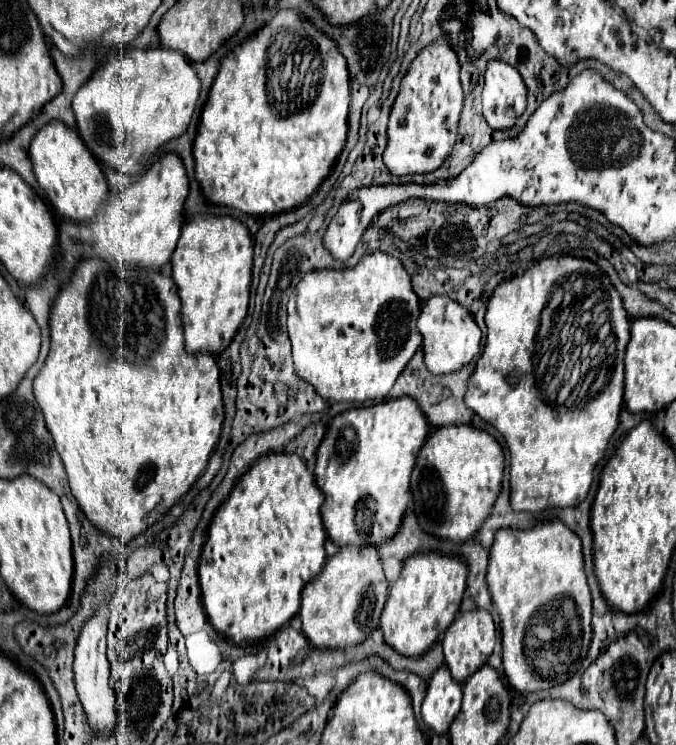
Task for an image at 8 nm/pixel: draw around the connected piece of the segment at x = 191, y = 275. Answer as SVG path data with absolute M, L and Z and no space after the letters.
M196 216L182 226L178 246L172 256L172 278L182 300L182 322L186 336L186 350L196 352L224 352L236 336L248 312L250 284L252 284L252 236L250 230L230 216Z

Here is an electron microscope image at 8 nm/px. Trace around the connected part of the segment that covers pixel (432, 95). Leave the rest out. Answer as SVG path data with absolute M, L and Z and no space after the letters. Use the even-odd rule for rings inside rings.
M438 38L434 44L426 46L410 64L408 74L402 78L400 92L390 112L388 120L388 144L384 150L384 164L394 176L404 174L424 174L434 172L450 156L458 138L458 118L462 110L462 84L460 84L460 64L456 52L450 48L448 38Z

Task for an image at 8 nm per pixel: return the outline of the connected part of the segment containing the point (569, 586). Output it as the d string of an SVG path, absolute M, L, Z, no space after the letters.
M560 520L530 530L498 530L490 548L488 588L500 616L508 682L518 692L538 692L572 678L592 640L592 602L580 538Z

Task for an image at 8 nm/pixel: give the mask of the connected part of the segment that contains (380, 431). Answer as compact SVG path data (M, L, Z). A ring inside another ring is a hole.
M408 396L398 400L388 400L384 404L360 410L348 410L336 416L328 428L326 436L316 454L316 484L324 492L322 504L322 520L328 532L328 538L338 544L358 544L358 546L378 546L386 540L396 536L404 512L410 500L410 472L414 468L414 460L426 442L430 432L430 424L422 410L418 408L416 400Z

